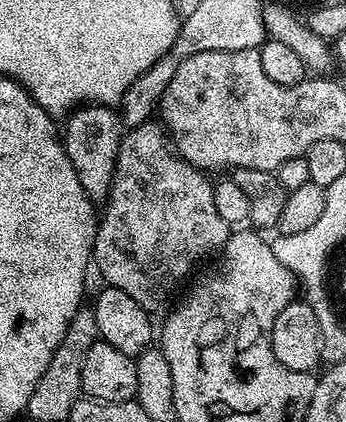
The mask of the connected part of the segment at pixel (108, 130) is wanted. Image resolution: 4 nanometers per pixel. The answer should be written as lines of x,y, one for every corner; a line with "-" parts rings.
80,105
66,116
65,122
67,124
64,127
62,124
61,127
61,138
65,153
73,165
73,173
77,173
77,181
81,181
81,189
85,189
85,193
91,198
91,202
102,205
107,202
107,194
111,188
113,169
119,152
119,143
123,140
125,134
125,128
120,122
120,116
107,105

